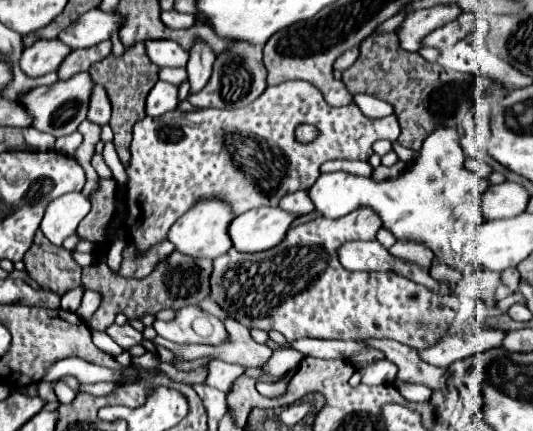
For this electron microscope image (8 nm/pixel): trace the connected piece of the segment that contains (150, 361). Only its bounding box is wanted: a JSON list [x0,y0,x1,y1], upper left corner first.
[130,352,158,370]

